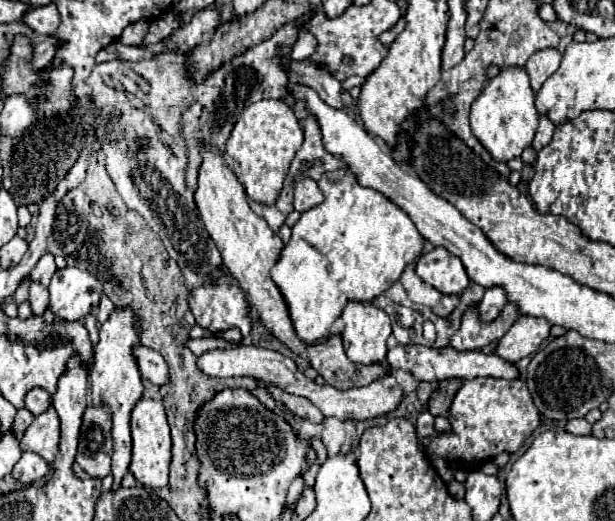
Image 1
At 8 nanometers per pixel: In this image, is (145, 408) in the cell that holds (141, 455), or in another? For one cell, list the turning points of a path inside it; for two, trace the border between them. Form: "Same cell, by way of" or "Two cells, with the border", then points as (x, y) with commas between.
Same cell, by way of (151, 432)

